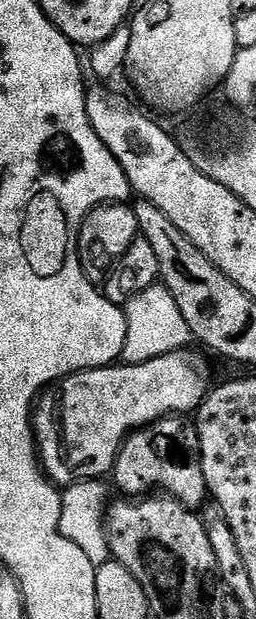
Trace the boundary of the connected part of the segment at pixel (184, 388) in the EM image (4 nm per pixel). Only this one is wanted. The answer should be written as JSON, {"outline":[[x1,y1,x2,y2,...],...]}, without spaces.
{"outline":[[180,350,153,358,149,362,129,364,116,362,105,368,90,368,75,372,61,382,59,392,59,437,51,436,51,404,46,398,40,399,33,416,35,443,43,471,56,485,70,486,77,480,97,480,114,469,115,459,121,446,132,432,155,424,158,420,178,417,180,414,198,413,203,399,213,387,211,368,204,353]]}

